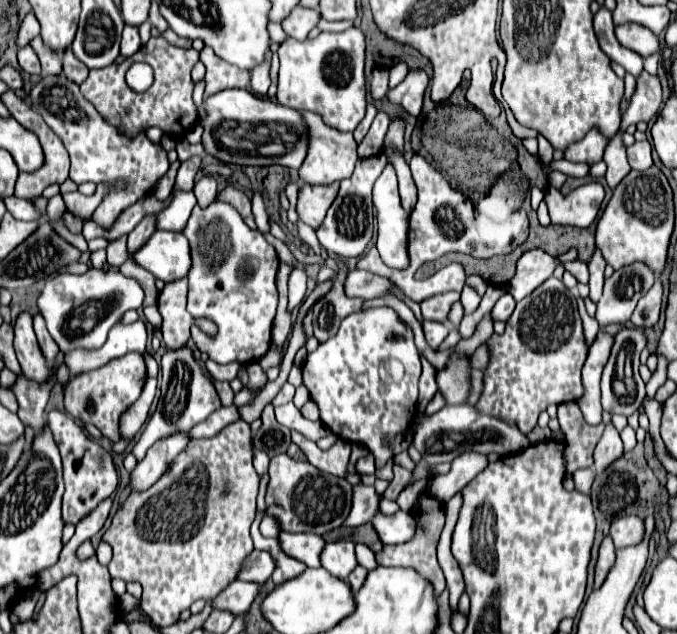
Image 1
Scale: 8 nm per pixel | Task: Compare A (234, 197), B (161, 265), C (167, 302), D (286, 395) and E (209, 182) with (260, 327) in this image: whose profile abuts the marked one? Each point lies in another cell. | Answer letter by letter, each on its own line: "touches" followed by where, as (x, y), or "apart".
A: touches (238, 213)
B: touches (190, 253)
C: touches (187, 300)
D: apart
E: touches (207, 205)

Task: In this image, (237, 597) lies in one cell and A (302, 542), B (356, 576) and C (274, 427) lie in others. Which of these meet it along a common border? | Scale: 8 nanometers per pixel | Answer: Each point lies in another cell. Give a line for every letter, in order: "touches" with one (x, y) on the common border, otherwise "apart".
A: apart
B: apart
C: apart

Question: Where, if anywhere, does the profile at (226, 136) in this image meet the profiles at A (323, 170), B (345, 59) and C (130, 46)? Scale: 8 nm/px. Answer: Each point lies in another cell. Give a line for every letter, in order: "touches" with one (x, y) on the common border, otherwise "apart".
A: touches (307, 139)
B: touches (287, 105)
C: apart

